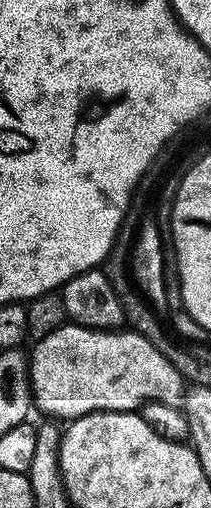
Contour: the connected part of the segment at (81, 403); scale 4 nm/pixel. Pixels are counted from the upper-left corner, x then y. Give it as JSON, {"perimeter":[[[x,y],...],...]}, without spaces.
{"perimeter":[[[72,321],[65,322],[55,333],[36,340],[33,352],[28,352],[29,388],[33,391],[36,410],[54,420],[72,421],[96,411],[137,411],[144,403],[162,403],[181,407],[187,390],[187,380],[143,337],[132,329],[102,329],[81,327]]]}

